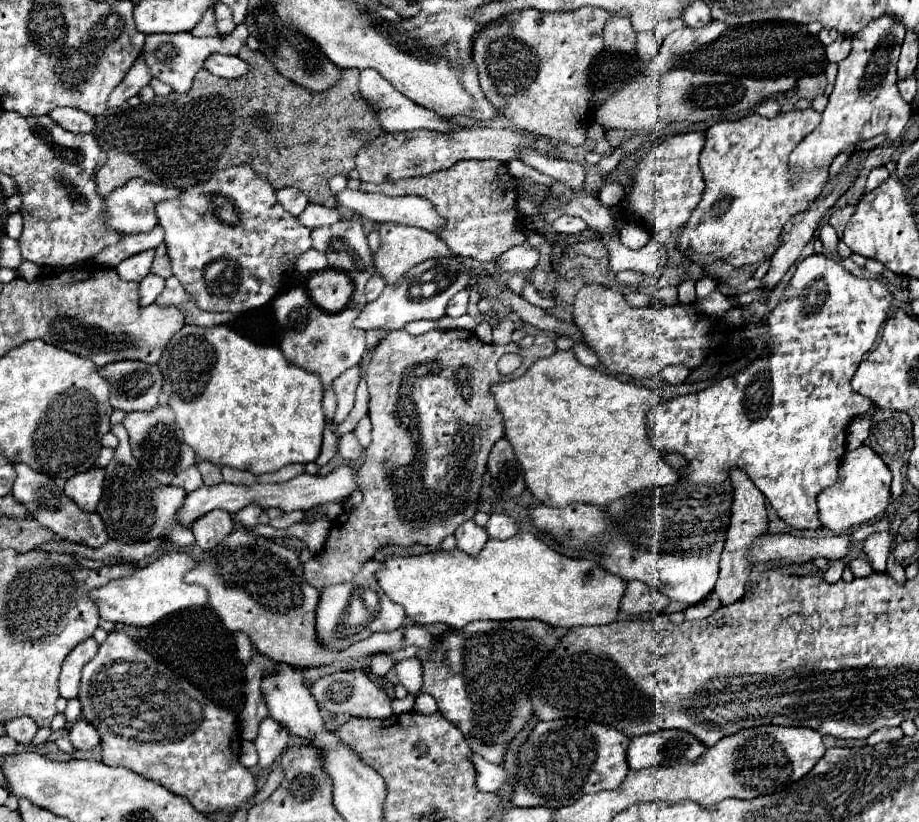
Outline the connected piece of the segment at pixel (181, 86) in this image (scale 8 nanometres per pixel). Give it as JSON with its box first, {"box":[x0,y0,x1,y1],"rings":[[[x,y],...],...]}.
{"box":[143,24,249,92],"rings":[[[239,24],[233,34],[227,36],[213,36],[213,38],[195,38],[191,32],[177,32],[177,34],[153,34],[147,36],[143,46],[143,58],[147,60],[151,74],[161,82],[169,84],[175,92],[187,92],[191,88],[193,76],[197,70],[203,68],[207,56],[211,54],[239,54],[241,46],[247,42],[249,32],[245,24]]]}

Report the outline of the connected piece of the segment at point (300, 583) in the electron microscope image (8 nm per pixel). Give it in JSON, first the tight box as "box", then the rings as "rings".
{"box":[185,530,437,670],"rings":[[[233,530],[231,536],[215,546],[185,578],[191,584],[195,582],[207,588],[209,604],[231,632],[245,632],[261,654],[297,668],[337,664],[343,670],[351,670],[361,658],[377,652],[393,652],[395,660],[405,660],[417,656],[419,648],[431,648],[431,644],[437,642],[423,626],[407,626],[393,632],[377,632],[367,640],[351,644],[343,652],[319,648],[319,642],[315,640],[315,606],[319,602],[319,590],[307,584],[299,554],[245,530]]]}

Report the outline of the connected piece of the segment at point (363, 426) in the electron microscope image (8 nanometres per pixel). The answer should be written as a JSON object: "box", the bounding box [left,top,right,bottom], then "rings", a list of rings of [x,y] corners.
{"box":[355,416,371,448],"rings":[[[365,416],[365,418],[357,424],[355,436],[359,438],[359,442],[361,442],[363,448],[369,446],[369,442],[371,442],[371,422],[369,422],[369,416]]]}

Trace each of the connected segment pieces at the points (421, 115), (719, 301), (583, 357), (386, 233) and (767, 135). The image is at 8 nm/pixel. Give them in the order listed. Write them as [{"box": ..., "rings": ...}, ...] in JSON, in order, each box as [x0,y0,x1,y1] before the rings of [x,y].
[{"box":[359,70,473,132],"rings":[[[361,70],[359,76],[359,86],[361,86],[361,96],[371,100],[375,106],[379,106],[377,110],[377,118],[381,122],[381,126],[385,130],[415,130],[415,128],[427,128],[427,130],[435,130],[435,132],[457,132],[461,128],[473,128],[473,126],[463,126],[463,124],[455,124],[443,116],[439,116],[433,110],[427,110],[423,106],[417,106],[415,102],[411,102],[409,98],[405,98],[403,94],[399,94],[385,78],[381,78],[379,72],[375,70]]]},{"box":[695,290,731,316],"rings":[[[715,290],[713,294],[709,294],[703,300],[695,300],[695,308],[701,308],[701,312],[705,312],[705,314],[717,314],[717,316],[721,316],[723,312],[727,312],[731,308],[731,304],[729,304],[729,300],[727,300],[725,294],[721,294],[719,290]]]},{"box":[572,343,599,368],"rings":[[[585,343],[576,344],[572,350],[583,365],[593,368],[599,365],[597,356]]]},{"box":[375,222,451,284],"rings":[[[387,222],[387,224],[379,226],[379,236],[381,236],[381,246],[375,252],[375,268],[387,280],[387,284],[395,284],[411,266],[415,266],[427,258],[451,256],[449,248],[445,246],[445,242],[437,234],[431,234],[421,228]]]},{"box":[677,108,827,266],"rings":[[[813,108],[807,110],[793,110],[793,112],[781,112],[773,118],[765,118],[759,114],[747,114],[739,120],[725,120],[717,122],[707,130],[707,140],[699,156],[699,166],[705,178],[705,192],[701,196],[701,202],[693,210],[691,218],[687,220],[677,246],[697,264],[707,264],[715,260],[727,260],[733,266],[747,266],[765,262],[779,246],[777,236],[781,232],[781,226],[797,212],[801,212],[813,196],[817,196],[823,188],[823,182],[827,180],[827,172],[811,174],[807,180],[803,180],[799,186],[791,188],[787,180],[787,158],[791,150],[819,124],[821,114]]]}]

